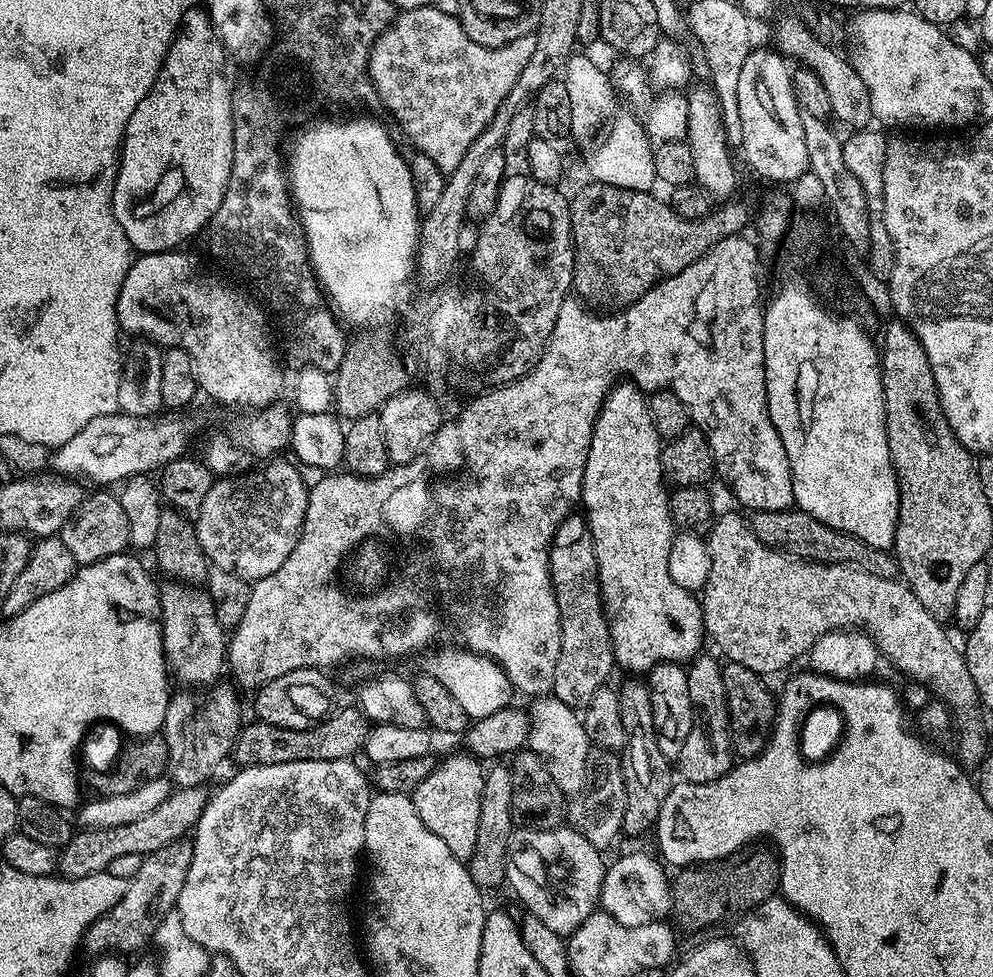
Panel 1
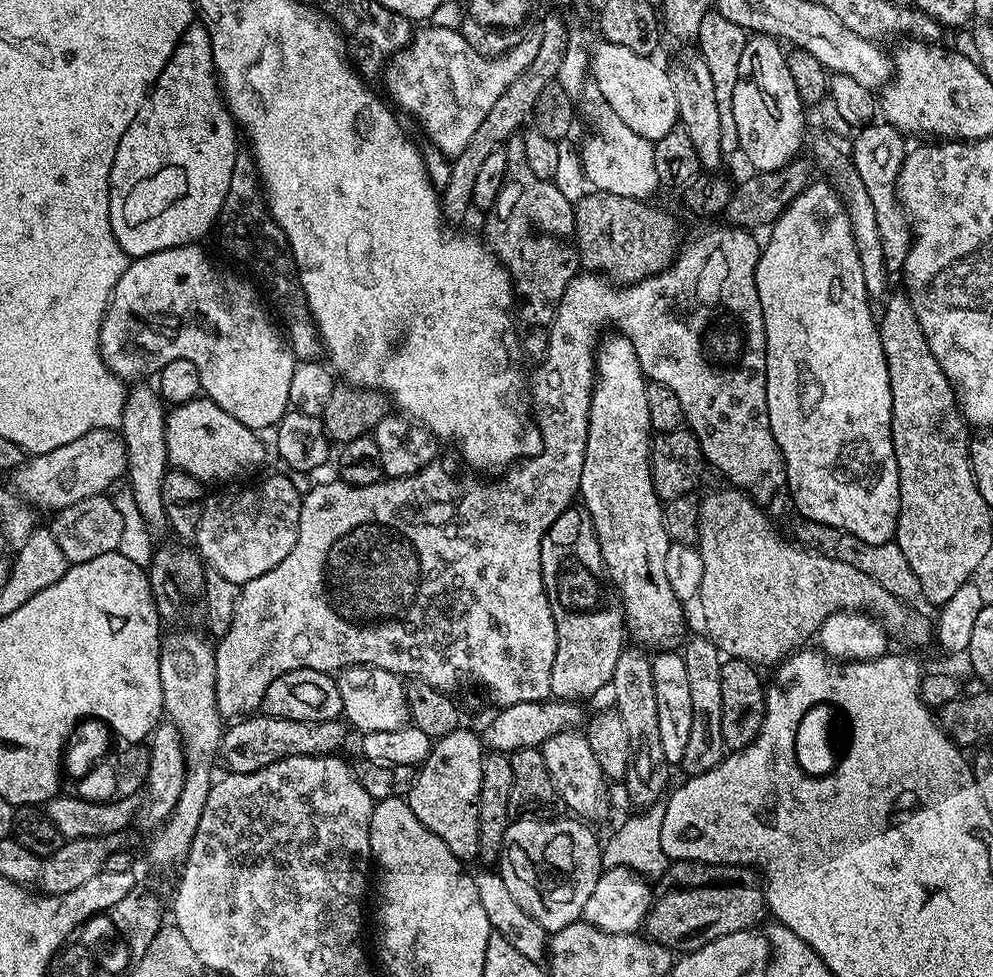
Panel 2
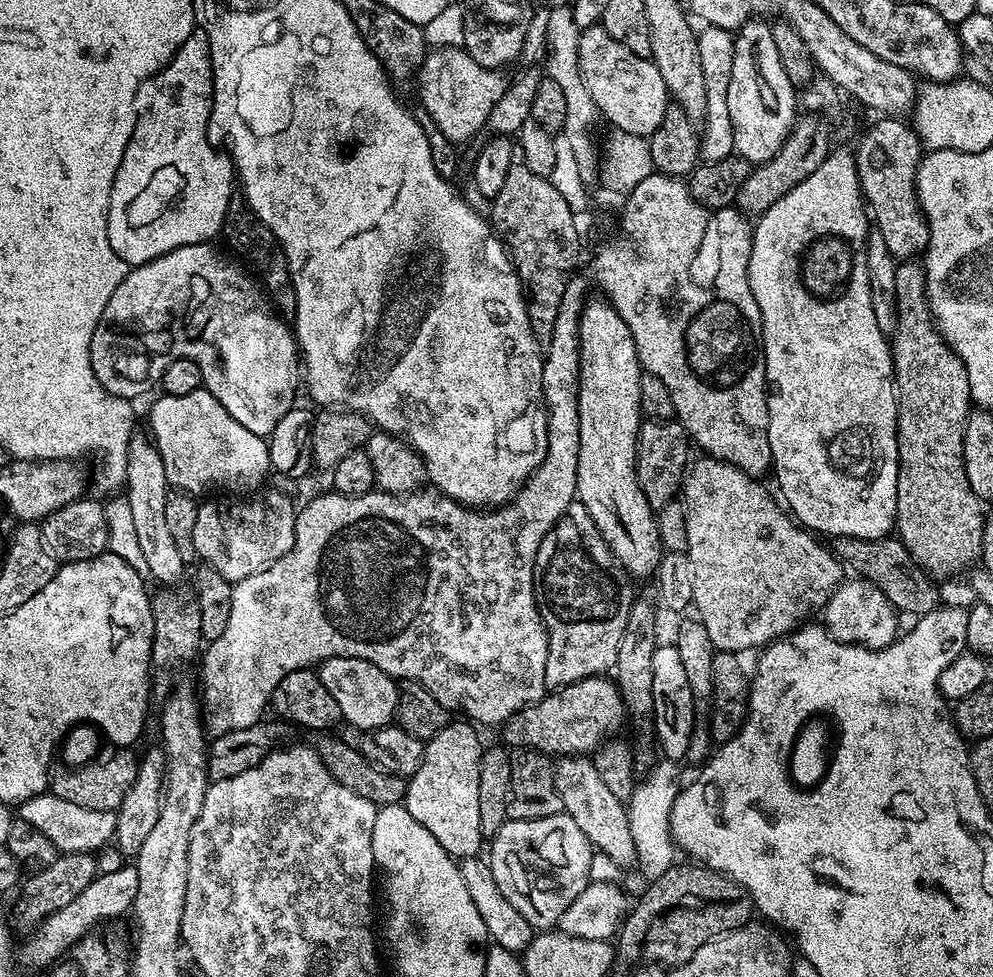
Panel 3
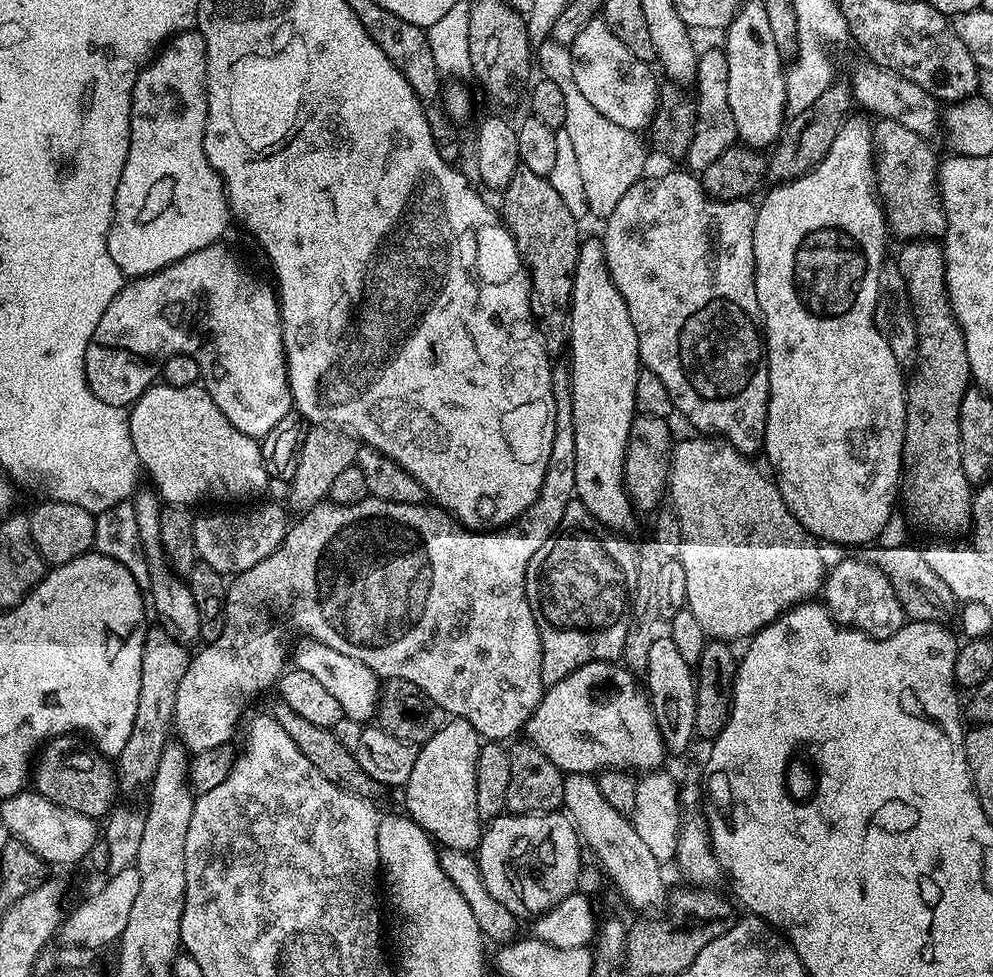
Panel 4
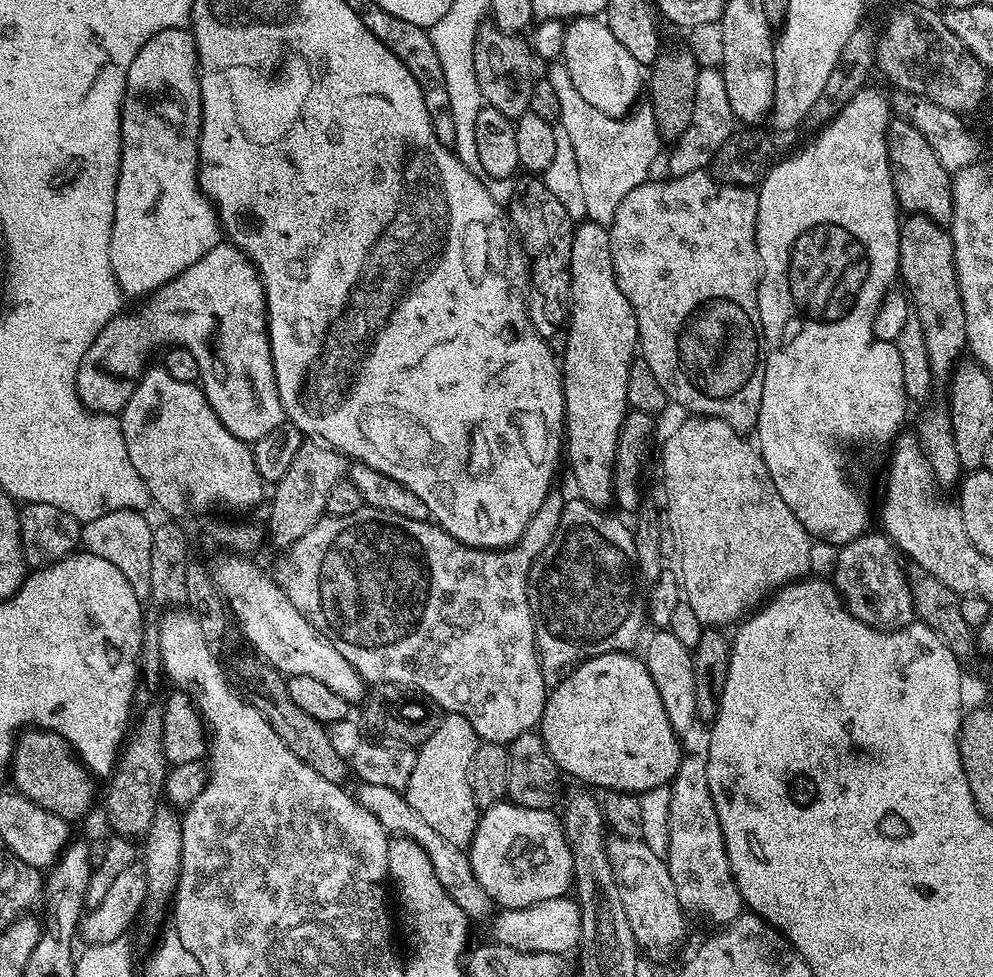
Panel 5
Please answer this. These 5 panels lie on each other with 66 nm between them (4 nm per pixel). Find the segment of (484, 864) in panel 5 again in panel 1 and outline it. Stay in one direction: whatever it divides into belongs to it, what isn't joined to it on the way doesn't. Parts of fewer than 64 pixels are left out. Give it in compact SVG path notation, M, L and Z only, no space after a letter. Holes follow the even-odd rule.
M520 826L513 831L508 843L508 861L506 862L507 887L516 891L516 896L525 904L527 911L536 916L541 922L546 922L550 930L554 930L562 937L569 937L574 930L590 918L592 912L597 911L600 903L600 891L604 881L606 860L603 860L601 849L595 848L582 834L575 832L571 826L559 828L529 828Z

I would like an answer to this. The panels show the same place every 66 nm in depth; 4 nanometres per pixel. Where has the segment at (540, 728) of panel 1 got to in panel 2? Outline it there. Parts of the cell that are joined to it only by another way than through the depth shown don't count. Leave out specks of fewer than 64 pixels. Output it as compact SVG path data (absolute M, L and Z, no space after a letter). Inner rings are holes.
M561 730L544 741L542 751L546 762L546 770L550 770L550 778L554 782L554 790L558 790L565 809L573 817L579 818L584 822L602 819L608 812L608 792L604 789L606 778L598 766L598 758L594 758L594 750L590 750L587 735L581 734L576 730Z

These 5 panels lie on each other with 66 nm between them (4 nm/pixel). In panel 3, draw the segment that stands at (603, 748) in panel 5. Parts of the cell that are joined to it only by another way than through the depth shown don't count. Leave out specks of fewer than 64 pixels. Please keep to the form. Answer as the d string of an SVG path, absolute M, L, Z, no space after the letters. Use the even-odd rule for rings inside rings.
M607 675L582 678L578 682L568 684L565 688L557 688L549 691L538 702L526 706L514 713L510 719L502 725L504 732L503 743L509 749L533 748L536 752L543 752L552 758L564 758L571 754L573 757L588 756L595 753L601 744L609 738L615 737L616 732L626 721L624 703L620 697L620 689Z

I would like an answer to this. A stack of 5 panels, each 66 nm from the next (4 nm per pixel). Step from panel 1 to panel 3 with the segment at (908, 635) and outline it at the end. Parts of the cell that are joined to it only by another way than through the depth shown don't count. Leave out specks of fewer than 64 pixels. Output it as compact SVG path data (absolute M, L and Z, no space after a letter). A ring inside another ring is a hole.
M707 454L701 455L699 458L701 460L693 459L691 463L689 463L688 470L684 473L684 482L682 485L682 503L684 505L684 513L686 514L687 554L690 558L690 562L694 566L694 594L692 595L694 612L700 624L706 626L706 634L710 634L710 642L719 651L743 654L743 652L750 651L751 648L763 650L767 648L768 645L773 644L774 641L780 640L782 637L788 635L788 633L793 632L795 628L799 628L801 624L805 623L805 621L811 617L808 615L810 615L815 608L816 611L823 609L824 604L830 598L830 594L841 582L842 573L840 573L840 568L842 569L842 564L825 545L824 549L823 546L819 544L821 541L817 539L813 533L797 523L797 521L785 511L781 501L777 499L775 495L772 497L771 494L760 485L761 481L757 479L757 477L748 476L742 470L738 470L733 464L728 464L724 460L715 460L714 457Z

